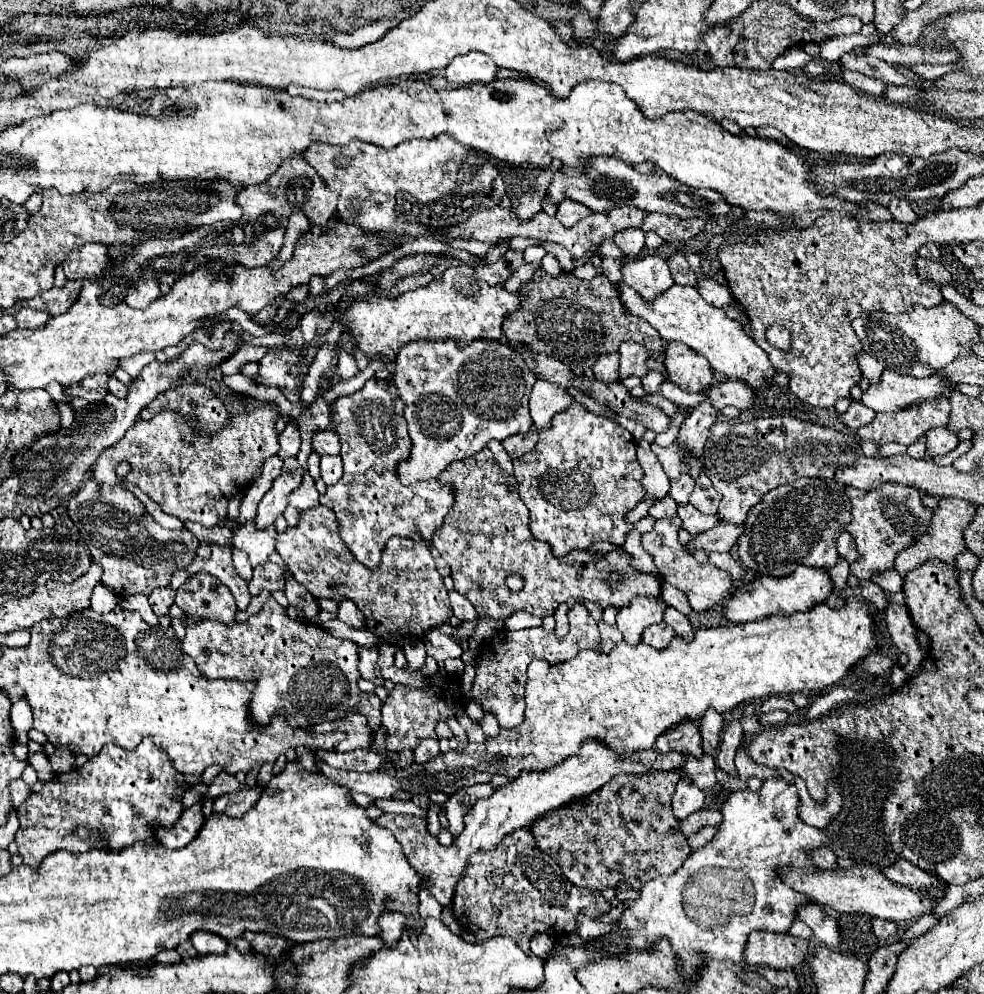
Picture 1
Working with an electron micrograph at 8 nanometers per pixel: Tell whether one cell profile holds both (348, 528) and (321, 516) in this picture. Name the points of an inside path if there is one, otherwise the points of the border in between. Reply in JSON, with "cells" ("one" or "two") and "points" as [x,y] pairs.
{"cells":"two","points":[[321,505],[328,506],[333,510],[338,525],[338,533],[344,547],[349,549],[354,561],[363,565]]}

